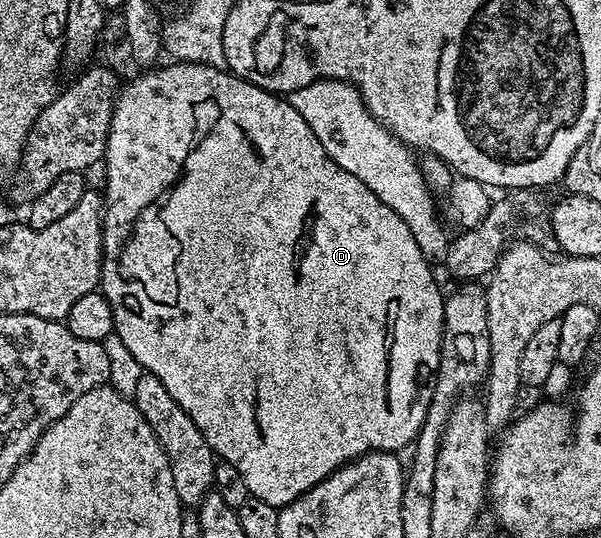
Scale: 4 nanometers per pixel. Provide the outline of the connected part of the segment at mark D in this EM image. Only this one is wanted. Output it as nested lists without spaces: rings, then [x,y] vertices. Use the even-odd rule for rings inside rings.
[[[171,61],[171,62],[168,62],[168,64],[169,64],[169,65],[168,65],[168,67],[161,67],[161,66],[162,66],[162,65],[159,65],[159,66],[156,66],[156,67],[155,67],[155,68],[154,68],[154,69],[147,69],[147,70],[144,70],[144,71],[143,71],[143,72],[142,72],[142,74],[141,74],[141,75],[143,75],[143,76],[141,76],[141,77],[140,77],[140,79],[135,79],[135,80],[133,80],[133,81],[132,81],[132,83],[127,83],[127,82],[124,82],[124,83],[123,83],[123,84],[122,84],[122,87],[121,87],[121,90],[120,90],[120,92],[119,92],[119,94],[118,94],[118,96],[117,96],[117,98],[116,98],[116,100],[115,100],[115,108],[114,108],[114,109],[113,109],[113,117],[112,117],[112,118],[111,118],[111,124],[110,124],[110,125],[109,125],[109,137],[108,137],[108,138],[107,138],[107,153],[106,153],[106,156],[105,156],[105,164],[106,164],[106,163],[107,163],[107,191],[106,191],[106,190],[105,190],[105,202],[104,202],[104,204],[103,204],[103,209],[102,209],[102,212],[101,212],[101,214],[102,214],[102,216],[103,216],[103,264],[102,264],[102,265],[101,265],[101,277],[100,277],[100,278],[99,278],[99,282],[100,282],[100,284],[101,284],[101,293],[102,293],[102,295],[104,295],[104,296],[105,296],[105,298],[107,298],[107,300],[108,300],[108,301],[109,301],[109,309],[113,309],[113,325],[114,325],[114,326],[115,326],[115,330],[114,330],[114,332],[113,332],[113,334],[115,334],[115,335],[116,335],[116,336],[117,336],[117,337],[121,337],[121,342],[123,342],[123,344],[124,344],[124,345],[125,345],[125,346],[126,346],[126,347],[127,347],[127,348],[128,348],[128,349],[129,349],[129,353],[133,353],[133,357],[137,357],[137,361],[138,361],[138,362],[139,362],[139,363],[140,363],[140,364],[141,364],[141,366],[142,366],[142,367],[143,367],[143,370],[144,370],[144,372],[146,372],[146,374],[149,374],[149,375],[152,375],[152,376],[153,376],[153,377],[157,377],[157,381],[161,381],[161,385],[165,385],[165,389],[169,389],[169,393],[170,393],[170,395],[172,395],[172,396],[173,396],[173,401],[177,401],[177,405],[181,405],[181,409],[185,409],[185,413],[189,413],[189,417],[193,417],[193,425],[197,425],[197,429],[201,429],[201,437],[205,437],[205,441],[209,441],[209,445],[210,445],[210,446],[211,446],[211,448],[212,448],[212,449],[213,449],[213,450],[214,450],[214,451],[215,451],[215,454],[216,454],[216,456],[218,456],[218,458],[219,458],[219,459],[220,459],[220,460],[222,460],[222,462],[225,462],[225,463],[228,463],[228,464],[229,464],[229,465],[233,465],[233,469],[237,469],[237,473],[241,473],[241,478],[242,478],[242,479],[243,479],[243,480],[244,480],[244,481],[245,481],[245,485],[246,485],[246,486],[247,486],[247,493],[248,493],[248,496],[250,496],[250,498],[252,498],[252,499],[260,499],[260,500],[261,500],[261,501],[266,501],[266,503],[267,503],[267,504],[269,504],[269,505],[273,505],[273,506],[274,506],[274,507],[277,507],[277,508],[281,508],[281,507],[284,507],[284,506],[285,506],[285,505],[289,505],[289,504],[290,504],[290,503],[292,503],[292,502],[293,502],[293,501],[297,501],[297,497],[301,497],[301,496],[302,496],[302,495],[303,495],[303,494],[304,494],[304,493],[305,493],[305,492],[307,492],[307,491],[308,491],[308,490],[309,490],[309,489],[313,489],[313,485],[317,485],[317,484],[318,484],[318,483],[320,483],[320,482],[321,482],[321,481],[325,481],[325,477],[329,477],[329,476],[330,476],[330,475],[331,475],[331,474],[332,474],[332,473],[334,473],[334,471],[336,471],[336,470],[337,470],[337,469],[338,469],[338,467],[343,467],[343,466],[345,466],[345,464],[347,464],[347,463],[351,463],[351,462],[353,462],[353,461],[354,461],[354,460],[355,460],[355,459],[356,459],[356,457],[358,457],[358,456],[359,456],[359,455],[363,455],[363,454],[364,454],[364,453],[366,453],[366,452],[367,452],[367,451],[394,451],[394,452],[396,452],[396,453],[399,453],[399,452],[402,452],[402,450],[401,450],[401,449],[402,449],[402,447],[404,447],[404,449],[407,449],[407,448],[410,448],[410,447],[411,447],[411,446],[412,446],[412,444],[414,444],[414,441],[415,441],[415,438],[416,438],[416,437],[418,437],[418,435],[419,435],[419,430],[420,430],[420,429],[421,429],[421,425],[422,425],[422,424],[423,424],[423,422],[424,422],[424,421],[425,421],[425,413],[426,413],[426,412],[427,412],[427,410],[428,410],[428,409],[429,409],[429,405],[430,405],[430,404],[431,404],[431,389],[432,389],[432,386],[433,386],[433,384],[434,384],[434,382],[435,382],[435,372],[436,372],[436,371],[438,371],[438,370],[439,370],[439,350],[440,350],[440,349],[441,349],[441,341],[442,341],[442,340],[443,340],[443,300],[444,300],[444,298],[445,298],[445,295],[444,295],[444,292],[442,292],[442,293],[441,293],[441,292],[439,292],[439,283],[438,283],[438,281],[437,281],[437,280],[435,280],[435,275],[434,275],[434,273],[433,273],[433,272],[431,272],[431,270],[433,270],[433,267],[432,267],[432,264],[431,264],[431,263],[430,263],[430,262],[429,262],[429,261],[428,261],[428,260],[427,260],[427,258],[425,258],[425,256],[423,256],[423,254],[422,254],[422,253],[421,253],[421,249],[417,249],[417,241],[413,241],[413,233],[409,233],[409,225],[405,225],[405,221],[401,221],[401,217],[397,217],[397,213],[393,213],[393,209],[389,209],[389,205],[385,205],[385,201],[381,201],[381,197],[377,197],[377,193],[373,193],[373,189],[369,189],[369,185],[365,185],[365,181],[360,181],[360,179],[359,179],[359,178],[358,178],[358,177],[353,177],[353,173],[345,173],[345,169],[341,169],[341,165],[337,165],[337,161],[333,161],[333,160],[332,160],[332,159],[331,159],[331,158],[330,158],[330,157],[329,157],[329,153],[325,153],[325,149],[321,149],[321,141],[317,141],[317,137],[316,137],[316,135],[314,135],[314,134],[313,134],[313,129],[309,129],[309,125],[308,125],[308,124],[307,124],[307,123],[306,123],[306,121],[305,121],[305,117],[301,117],[301,113],[297,113],[297,109],[293,109],[293,105],[292,105],[292,104],[291,104],[291,103],[290,103],[290,101],[288,101],[288,100],[287,100],[287,99],[286,99],[286,98],[284,98],[284,96],[283,96],[283,95],[282,95],[282,94],[279,94],[279,93],[276,93],[276,92],[274,92],[274,91],[266,91],[266,90],[265,90],[265,89],[261,89],[261,88],[260,88],[260,87],[258,87],[258,86],[257,86],[257,85],[253,85],[253,84],[252,84],[252,83],[251,83],[251,82],[249,82],[249,80],[247,80],[247,79],[243,79],[243,78],[241,78],[241,77],[240,77],[240,75],[233,75],[233,74],[231,74],[231,72],[230,72],[230,70],[227,70],[227,69],[224,69],[224,68],[223,68],[223,67],[222,67],[222,66],[219,66],[219,65],[212,65],[212,64],[210,64],[210,63],[181,63],[181,62],[178,62],[178,61]]]

